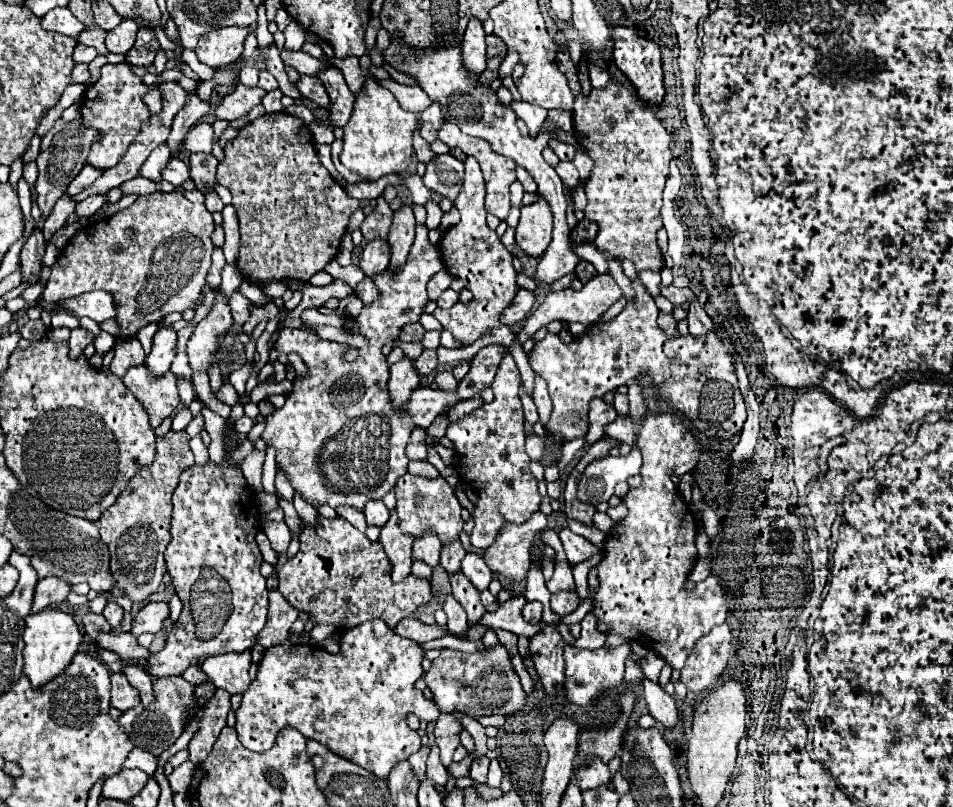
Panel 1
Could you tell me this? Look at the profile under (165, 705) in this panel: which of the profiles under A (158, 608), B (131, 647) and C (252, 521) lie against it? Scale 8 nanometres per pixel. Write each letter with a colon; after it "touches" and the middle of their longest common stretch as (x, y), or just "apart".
A: apart
B: apart
C: touches (167, 676)

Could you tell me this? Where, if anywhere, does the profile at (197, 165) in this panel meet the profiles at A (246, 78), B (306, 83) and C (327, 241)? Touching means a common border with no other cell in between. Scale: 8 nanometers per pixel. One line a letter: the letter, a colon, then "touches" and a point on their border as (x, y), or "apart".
A: apart
B: apart
C: touches (215, 173)

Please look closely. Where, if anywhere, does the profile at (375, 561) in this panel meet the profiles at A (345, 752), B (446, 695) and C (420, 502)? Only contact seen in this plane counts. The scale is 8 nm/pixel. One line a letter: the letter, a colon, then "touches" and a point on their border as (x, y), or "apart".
A: touches (367, 621)
B: apart
C: apart

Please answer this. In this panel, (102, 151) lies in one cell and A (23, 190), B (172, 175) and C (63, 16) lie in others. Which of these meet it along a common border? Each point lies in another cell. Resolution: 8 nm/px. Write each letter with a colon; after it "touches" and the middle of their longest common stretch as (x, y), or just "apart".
A: apart
B: apart
C: apart

